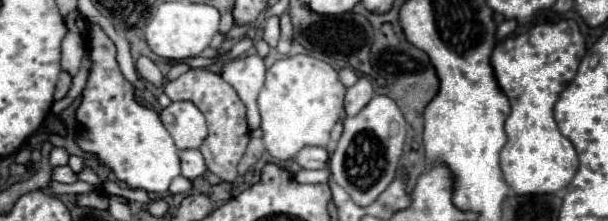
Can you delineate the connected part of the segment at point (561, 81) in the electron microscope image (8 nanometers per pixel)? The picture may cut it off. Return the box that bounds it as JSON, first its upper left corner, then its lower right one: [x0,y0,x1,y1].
[491,18,585,194]

